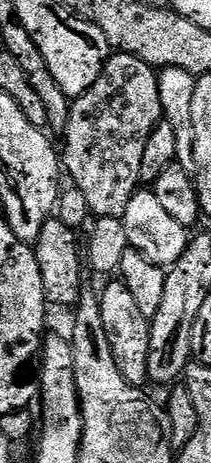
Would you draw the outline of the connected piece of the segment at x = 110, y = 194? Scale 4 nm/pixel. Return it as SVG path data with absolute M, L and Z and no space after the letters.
M119 51L111 54L100 77L96 77L96 85L92 85L88 93L77 96L70 104L70 116L64 132L64 171L65 174L66 171L70 174L70 179L74 182L75 189L82 194L91 216L121 219L128 209L128 201L132 201L134 192L139 190L142 183L140 165L144 158L144 149L148 146L148 137L152 137L152 129L163 122L158 76L159 72L140 61L140 57L132 57Z

